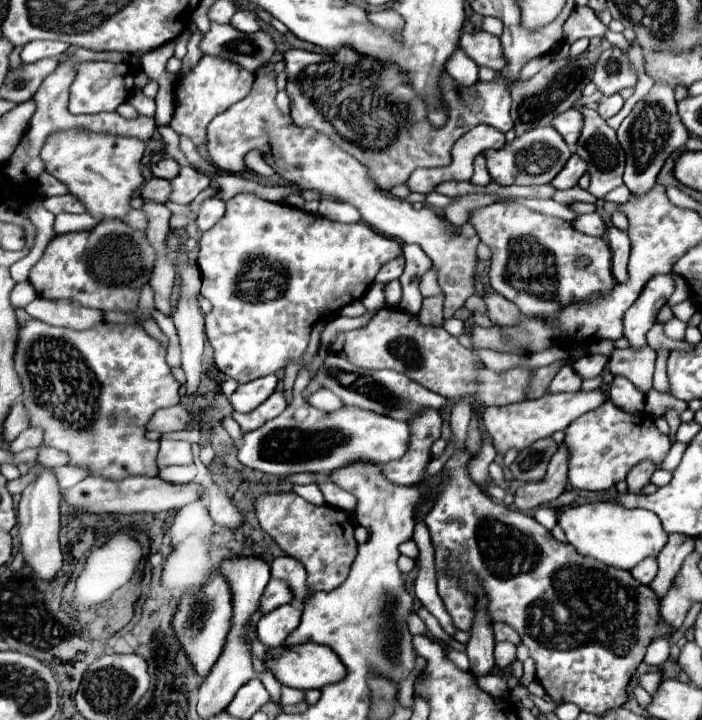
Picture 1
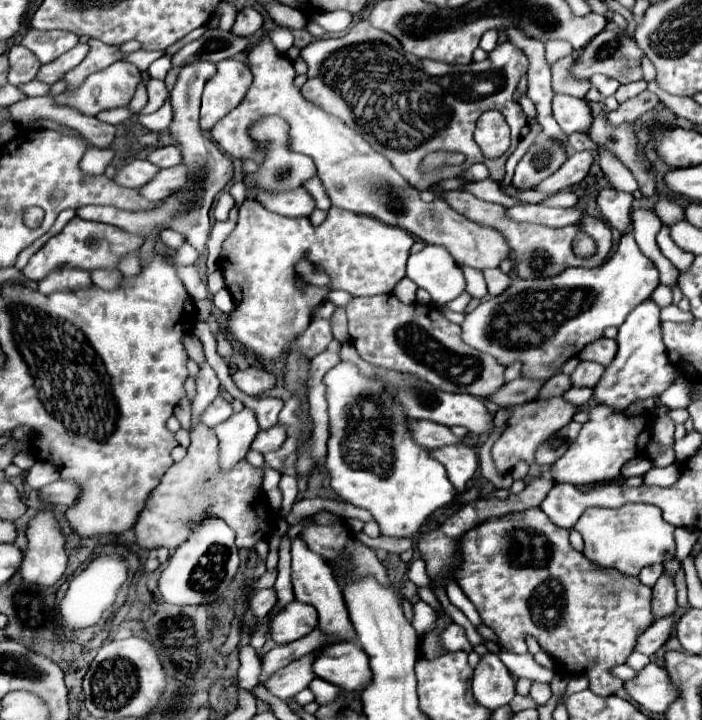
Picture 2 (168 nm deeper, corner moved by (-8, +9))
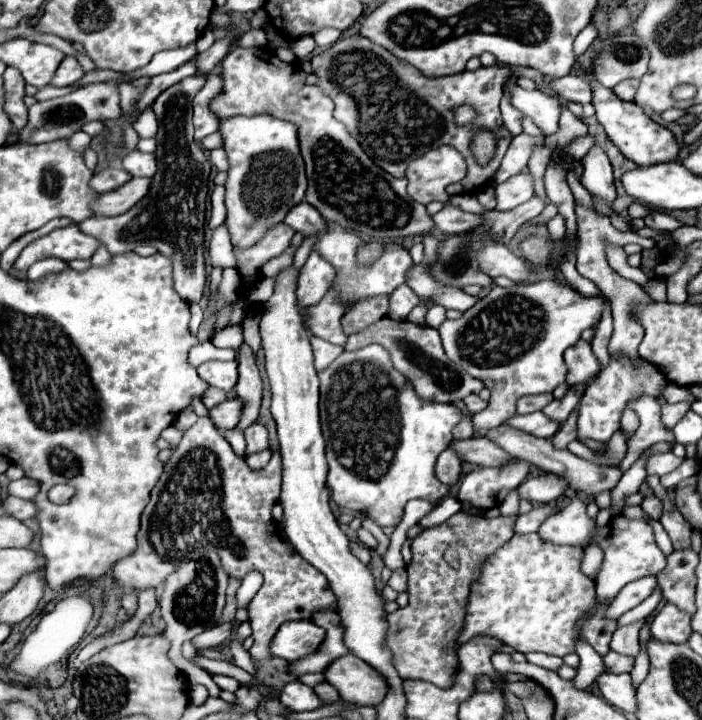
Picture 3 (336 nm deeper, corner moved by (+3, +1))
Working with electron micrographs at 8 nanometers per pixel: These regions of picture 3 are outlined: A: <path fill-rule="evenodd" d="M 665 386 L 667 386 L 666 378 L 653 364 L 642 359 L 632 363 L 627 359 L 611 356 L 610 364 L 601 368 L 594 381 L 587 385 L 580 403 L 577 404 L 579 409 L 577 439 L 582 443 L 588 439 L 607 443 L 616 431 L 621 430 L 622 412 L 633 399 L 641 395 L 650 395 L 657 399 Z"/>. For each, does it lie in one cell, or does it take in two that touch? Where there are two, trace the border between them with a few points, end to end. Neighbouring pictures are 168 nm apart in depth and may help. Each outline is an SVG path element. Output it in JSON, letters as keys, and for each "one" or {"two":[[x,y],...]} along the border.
{"A":"one"}

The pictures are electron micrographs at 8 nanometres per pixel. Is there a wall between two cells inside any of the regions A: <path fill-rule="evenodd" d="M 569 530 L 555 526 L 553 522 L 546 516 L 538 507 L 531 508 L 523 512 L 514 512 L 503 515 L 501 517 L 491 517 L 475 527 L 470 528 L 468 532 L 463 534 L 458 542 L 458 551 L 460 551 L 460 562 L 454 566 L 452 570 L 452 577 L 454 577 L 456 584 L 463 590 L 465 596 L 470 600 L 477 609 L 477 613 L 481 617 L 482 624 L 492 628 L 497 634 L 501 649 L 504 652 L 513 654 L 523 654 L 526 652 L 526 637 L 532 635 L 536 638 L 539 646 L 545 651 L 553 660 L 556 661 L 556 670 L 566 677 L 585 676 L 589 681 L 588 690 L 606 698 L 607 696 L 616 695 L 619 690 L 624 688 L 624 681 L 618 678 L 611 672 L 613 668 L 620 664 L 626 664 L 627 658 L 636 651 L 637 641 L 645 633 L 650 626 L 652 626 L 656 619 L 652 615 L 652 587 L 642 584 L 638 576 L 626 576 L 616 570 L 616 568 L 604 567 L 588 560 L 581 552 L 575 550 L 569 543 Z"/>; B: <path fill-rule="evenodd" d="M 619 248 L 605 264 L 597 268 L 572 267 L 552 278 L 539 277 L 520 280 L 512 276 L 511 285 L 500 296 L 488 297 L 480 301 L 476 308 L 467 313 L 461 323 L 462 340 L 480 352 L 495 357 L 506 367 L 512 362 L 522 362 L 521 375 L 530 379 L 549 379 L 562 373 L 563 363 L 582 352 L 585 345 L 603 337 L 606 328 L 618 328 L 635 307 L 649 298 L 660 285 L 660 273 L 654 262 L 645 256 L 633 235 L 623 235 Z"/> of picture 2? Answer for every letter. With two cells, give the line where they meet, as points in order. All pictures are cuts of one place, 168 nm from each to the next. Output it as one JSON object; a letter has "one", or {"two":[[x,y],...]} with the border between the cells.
{"A":"one","B":"one"}

